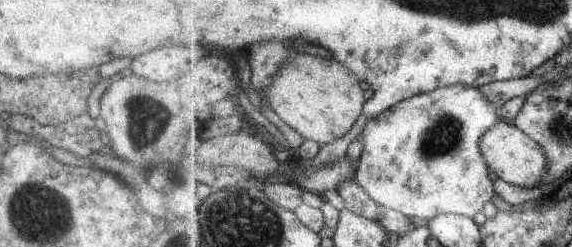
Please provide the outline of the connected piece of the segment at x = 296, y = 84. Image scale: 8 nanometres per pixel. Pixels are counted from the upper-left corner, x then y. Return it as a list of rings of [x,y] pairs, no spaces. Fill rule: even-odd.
[[[297,52],[297,54],[291,55],[287,61],[285,61],[280,67],[279,72],[277,74],[274,73],[273,84],[267,85],[265,90],[262,91],[264,102],[269,105],[272,110],[282,119],[282,121],[287,124],[289,127],[293,128],[299,135],[303,136],[305,139],[316,140],[319,142],[321,146],[324,144],[340,140],[341,137],[349,137],[354,136],[352,129],[353,124],[357,122],[357,118],[364,114],[364,106],[365,103],[368,102],[367,98],[365,98],[365,90],[361,88],[361,80],[357,78],[357,75],[350,69],[347,65],[341,64],[335,58],[322,58],[318,55],[309,55],[301,52]]]

